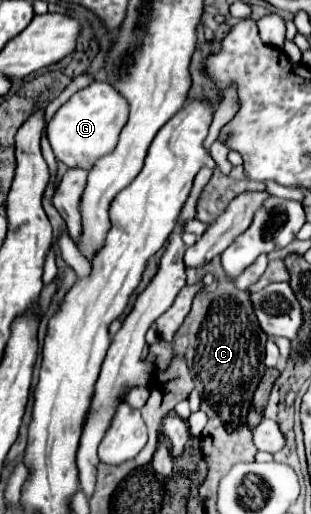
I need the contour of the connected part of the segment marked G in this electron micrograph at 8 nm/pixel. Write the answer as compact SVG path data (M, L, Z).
M93 82L91 86L73 94L71 100L59 108L47 128L47 136L57 160L65 162L69 168L83 168L89 172L101 156L115 150L119 132L127 124L127 118L127 100L109 82Z

